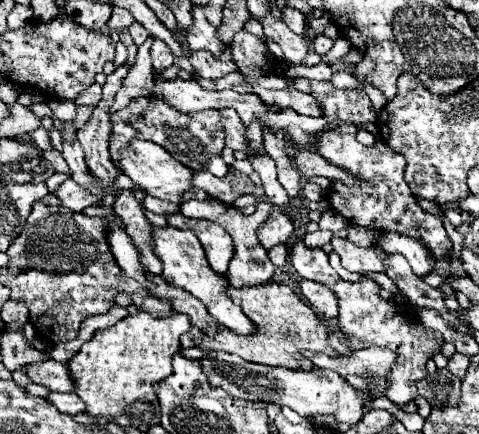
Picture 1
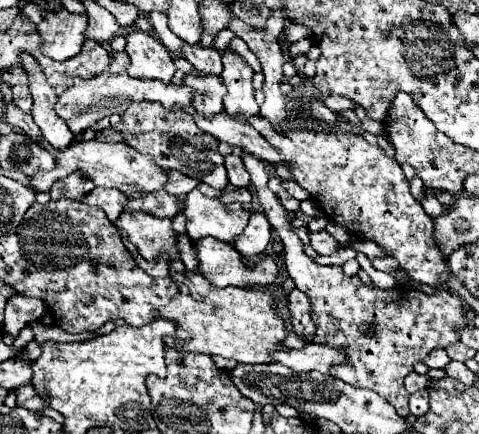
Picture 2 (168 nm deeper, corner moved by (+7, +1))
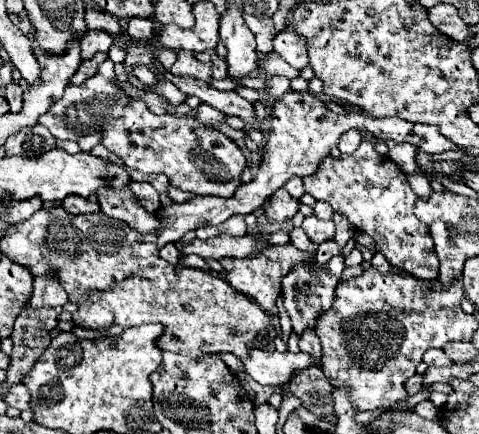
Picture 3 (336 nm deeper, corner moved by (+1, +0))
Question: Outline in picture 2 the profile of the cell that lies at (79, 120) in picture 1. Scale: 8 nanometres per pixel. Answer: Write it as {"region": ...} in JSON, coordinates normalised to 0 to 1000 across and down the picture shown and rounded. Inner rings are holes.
{"region":[[[240,122],[236,145],[211,173],[203,173],[186,187],[161,182],[161,191],[152,200],[144,200],[144,210],[136,210],[136,219],[123,219],[123,228],[115,237],[115,256],[119,256],[119,265],[127,265],[127,274],[136,274],[136,283],[152,302],[152,311],[169,311],[177,297],[198,288],[198,279],[215,274],[219,265],[253,260],[253,242],[261,247],[265,237],[278,237],[278,233],[290,233],[290,237],[324,233],[324,237],[336,237],[344,251],[357,251],[365,242],[390,247],[403,237],[407,210],[395,196],[365,196],[365,191],[344,196],[336,187],[299,187],[286,177],[269,177],[265,150],[269,150],[265,122]]]}

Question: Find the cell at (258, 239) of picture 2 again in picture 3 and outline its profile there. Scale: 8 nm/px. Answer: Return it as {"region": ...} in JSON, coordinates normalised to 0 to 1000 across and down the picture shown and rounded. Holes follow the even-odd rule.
{"region":[[[445,544],[436,553],[415,553],[407,548],[403,558],[386,562],[378,576],[374,576],[382,590],[395,590],[395,585],[411,585],[428,599],[436,594],[449,594],[449,599],[461,599],[461,594],[507,594],[507,590],[528,590],[537,581],[532,571],[532,553],[528,544],[507,544],[507,548],[491,548],[491,544]]]}

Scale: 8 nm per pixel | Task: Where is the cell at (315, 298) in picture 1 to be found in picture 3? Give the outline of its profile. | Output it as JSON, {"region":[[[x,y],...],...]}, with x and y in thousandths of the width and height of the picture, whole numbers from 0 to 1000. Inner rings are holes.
{"region":[[[653,760],[633,765],[633,774],[624,783],[624,802],[628,802],[628,811],[641,811],[649,820],[649,829],[658,829],[653,843],[670,843],[666,839],[666,829],[670,829],[670,793],[666,793],[666,779],[662,779],[662,770]]]}

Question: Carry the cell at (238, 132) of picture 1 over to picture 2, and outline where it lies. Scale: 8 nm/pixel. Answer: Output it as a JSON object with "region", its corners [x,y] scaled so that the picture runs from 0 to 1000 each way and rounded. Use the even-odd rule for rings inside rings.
{"region":[[[386,173],[386,187],[403,205],[411,205],[411,228],[403,228],[403,247],[432,274],[466,256],[466,224],[470,224],[470,191],[461,177],[449,173]]]}

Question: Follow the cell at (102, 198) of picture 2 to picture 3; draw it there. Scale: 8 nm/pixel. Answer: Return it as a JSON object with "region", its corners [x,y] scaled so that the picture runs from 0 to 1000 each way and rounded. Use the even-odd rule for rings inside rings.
{"region":[[[273,419],[269,429],[273,429],[278,447],[286,452],[290,470],[299,470],[299,479],[307,479],[307,488],[324,493],[328,479],[336,479],[332,442],[328,442],[315,424],[307,424],[307,419],[294,419],[294,424],[290,424],[290,419]]]}

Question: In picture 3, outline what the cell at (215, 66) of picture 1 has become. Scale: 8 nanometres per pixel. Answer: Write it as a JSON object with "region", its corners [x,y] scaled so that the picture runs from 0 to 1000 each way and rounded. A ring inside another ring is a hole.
{"region":[[[608,67],[585,74],[574,88],[574,120],[591,129],[591,136],[624,166],[645,147],[641,92]]]}

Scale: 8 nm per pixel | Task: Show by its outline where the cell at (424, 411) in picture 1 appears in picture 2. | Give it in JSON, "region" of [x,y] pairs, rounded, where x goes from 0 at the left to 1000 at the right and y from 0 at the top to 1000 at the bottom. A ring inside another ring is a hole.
{"region":[[[862,906],[854,915],[854,942],[858,942],[858,956],[866,956],[866,961],[887,956],[887,947],[896,942],[896,910],[891,906]]]}

